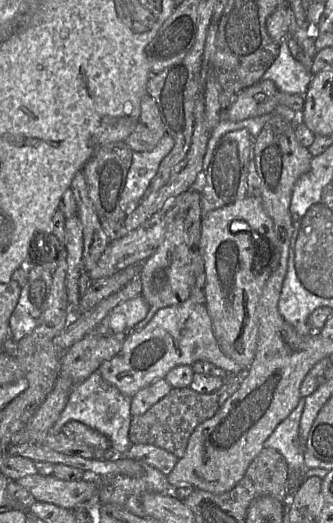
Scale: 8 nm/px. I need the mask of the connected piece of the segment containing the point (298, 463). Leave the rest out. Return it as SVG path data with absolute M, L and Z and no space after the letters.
M305 398L299 400L296 408L290 413L290 415L284 419L273 431L273 433L268 437L268 439L264 442L264 448L273 448L277 450L285 459L286 464L289 470L302 470L305 473L307 471L307 467L304 463L304 448L299 439L299 430L300 430L300 419L305 406Z

